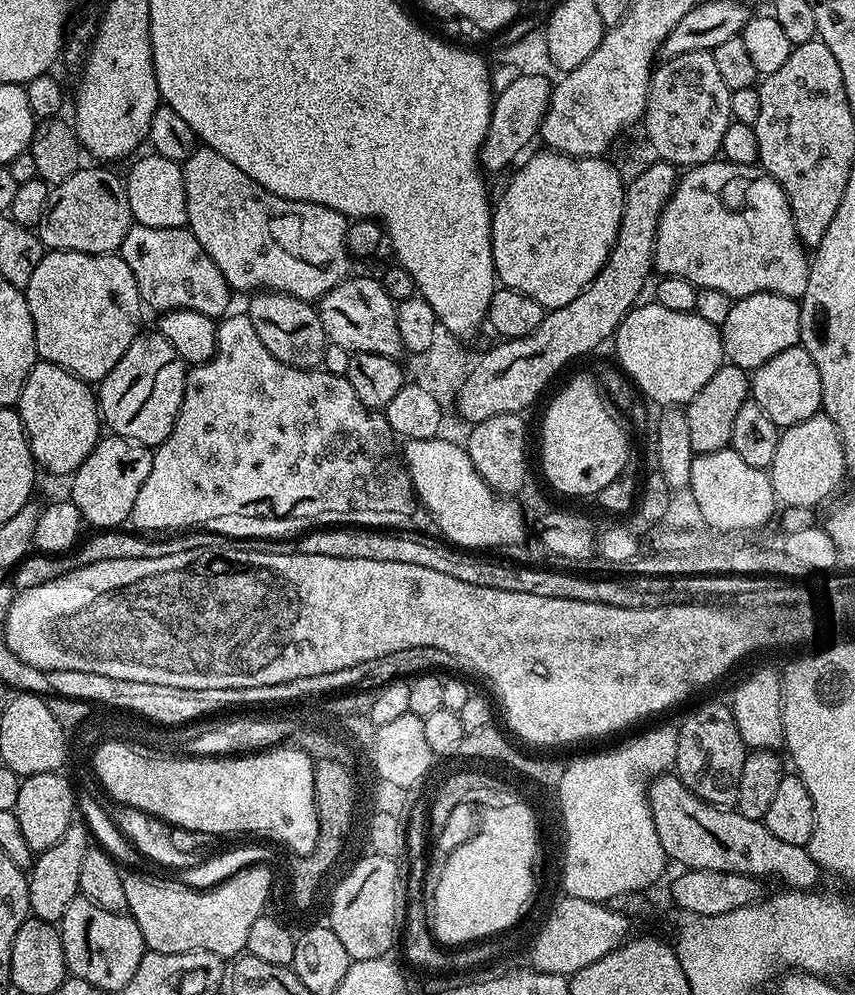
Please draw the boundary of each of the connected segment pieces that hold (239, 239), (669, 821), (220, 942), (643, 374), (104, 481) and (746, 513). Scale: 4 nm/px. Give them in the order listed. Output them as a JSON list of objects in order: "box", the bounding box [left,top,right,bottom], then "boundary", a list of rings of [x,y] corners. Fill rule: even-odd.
[{"box":[182,146,354,301],"boundary":[[[197,146],[182,162],[186,186],[187,229],[202,242],[202,250],[214,258],[214,266],[222,270],[233,293],[255,294],[261,290],[284,292],[299,300],[319,301],[328,291],[348,279],[354,257],[348,250],[349,221],[340,212],[314,202],[282,198],[254,182],[250,174],[242,174],[230,158],[222,158],[213,148]]]},{"box":[646,774,822,890],"boundary":[[[661,774],[651,781],[646,788],[648,805],[654,818],[654,830],[658,834],[658,842],[662,842],[662,850],[669,861],[677,860],[685,869],[698,871],[733,872],[767,878],[773,876],[781,880],[783,887],[788,890],[812,890],[817,886],[822,870],[814,862],[805,846],[790,846],[790,842],[781,842],[774,838],[763,820],[746,818],[738,811],[728,806],[711,804],[694,795],[675,774]]]},{"box":[124,864,272,958],"boundary":[[[263,864],[233,874],[236,884],[232,884],[228,892],[220,886],[220,912],[208,908],[208,896],[192,896],[195,888],[180,892],[179,879],[163,880],[160,876],[143,876],[138,871],[129,871],[124,876],[126,912],[134,922],[138,922],[145,949],[150,952],[213,952],[221,958],[239,957],[248,947],[250,926],[265,915],[267,908],[264,907],[269,907],[272,895],[271,870]],[[228,904],[232,904],[232,908],[228,908]],[[216,928],[220,928],[220,932],[216,932]],[[208,940],[216,940],[216,944],[208,944]]]},{"box":[615,302,725,406],"boundary":[[[655,302],[644,303],[637,303],[616,327],[615,363],[651,403],[653,400],[659,406],[687,406],[725,363],[719,327],[696,312],[666,310],[666,306]]]},{"box":[70,435,153,530],"boundary":[[[105,435],[90,450],[90,454],[71,473],[72,493],[70,499],[78,506],[80,519],[85,525],[93,524],[96,530],[116,530],[129,523],[138,490],[150,475],[153,449],[147,444],[135,444],[121,436]]]},{"box":[690,447,778,533],"boundary":[[[732,447],[702,452],[692,457],[690,493],[709,529],[719,533],[752,532],[773,523],[778,501],[772,489],[772,477],[763,468],[749,466]]]}]

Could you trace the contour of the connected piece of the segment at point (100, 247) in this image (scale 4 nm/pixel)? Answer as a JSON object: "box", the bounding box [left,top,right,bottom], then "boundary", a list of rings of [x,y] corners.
{"box":[38,166,132,256],"boundary":[[[81,166],[66,182],[49,191],[46,210],[38,225],[38,235],[45,249],[62,252],[89,252],[95,256],[112,254],[132,229],[128,189],[125,181],[111,172],[111,167]]]}

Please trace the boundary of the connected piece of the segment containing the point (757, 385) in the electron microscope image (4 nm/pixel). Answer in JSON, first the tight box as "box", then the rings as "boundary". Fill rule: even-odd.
{"box":[750,346,822,430],"boundary":[[[799,346],[782,350],[782,354],[774,354],[770,362],[751,373],[750,396],[758,402],[758,406],[762,406],[762,410],[766,410],[766,414],[770,414],[776,427],[781,430],[817,415],[821,411],[822,378],[818,378],[814,358],[810,358],[810,354]]]}

